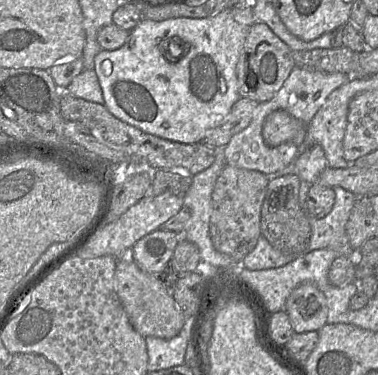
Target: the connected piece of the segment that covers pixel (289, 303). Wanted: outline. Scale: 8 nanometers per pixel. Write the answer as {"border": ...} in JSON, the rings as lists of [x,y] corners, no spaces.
{"border":[[[313,283],[295,287],[286,300],[285,311],[295,333],[319,331],[327,324],[326,297]]]}

